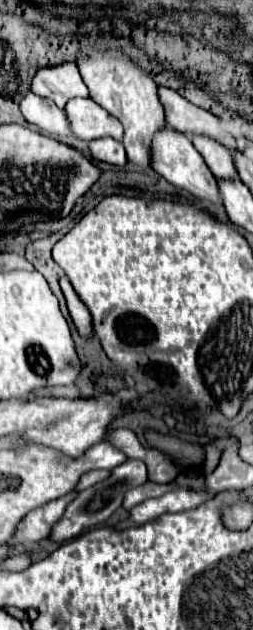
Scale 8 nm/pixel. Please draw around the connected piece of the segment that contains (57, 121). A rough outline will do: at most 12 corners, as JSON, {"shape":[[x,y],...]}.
{"shape":[[28,92],[26,122],[58,140],[74,138],[66,112]]}

